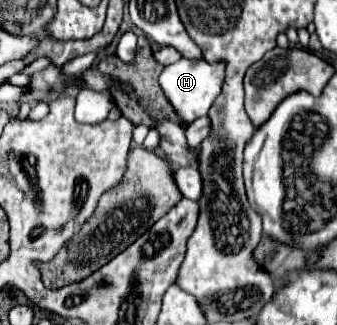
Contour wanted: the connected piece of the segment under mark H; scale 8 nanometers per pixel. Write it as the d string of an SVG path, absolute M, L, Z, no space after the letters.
M179 59L171 65L167 65L161 73L161 89L165 91L165 97L173 105L179 121L183 125L193 123L199 117L205 117L213 101L217 99L221 85L223 85L223 63L207 63L207 61L191 61L191 59Z

